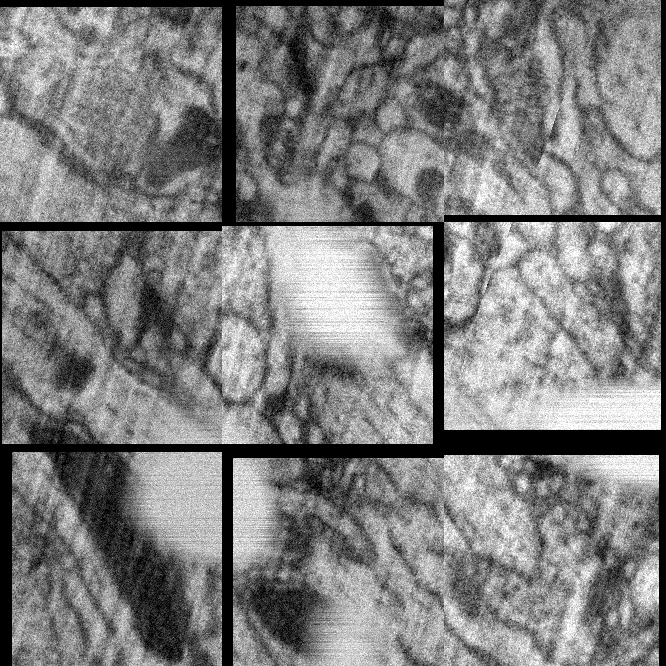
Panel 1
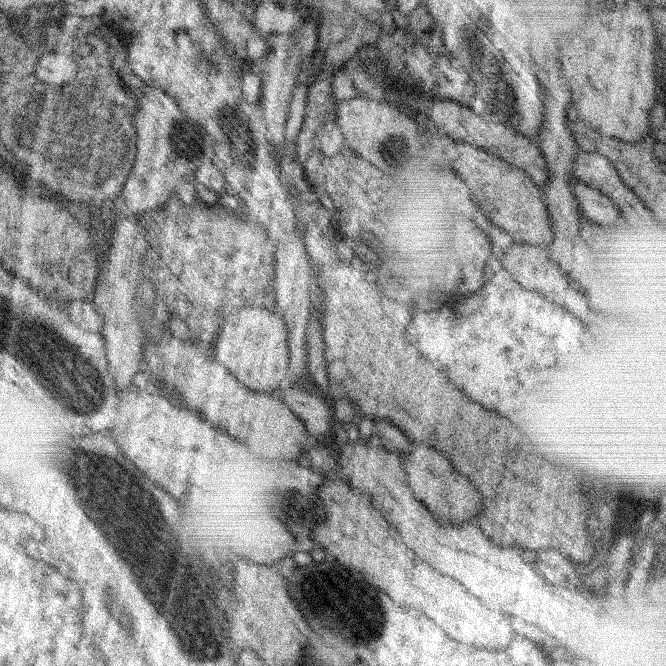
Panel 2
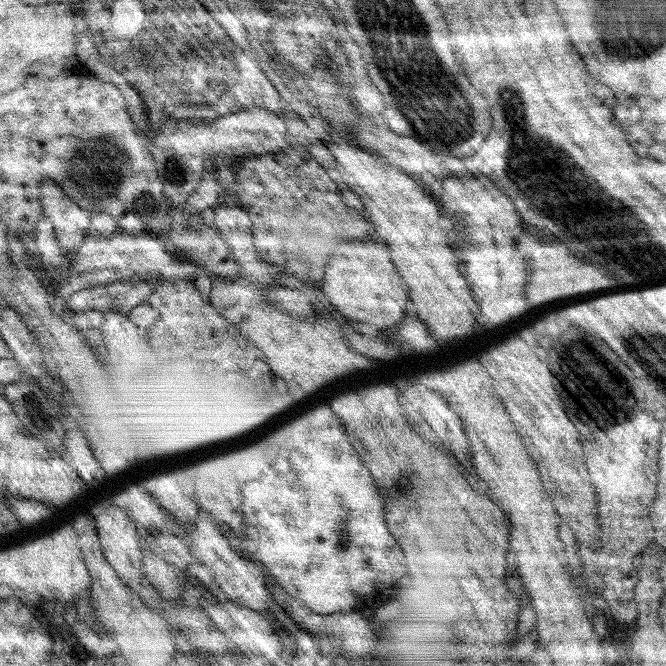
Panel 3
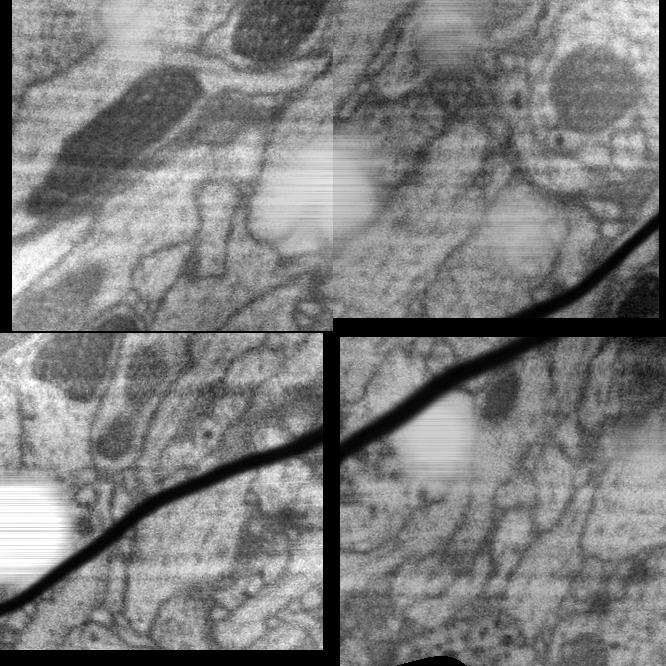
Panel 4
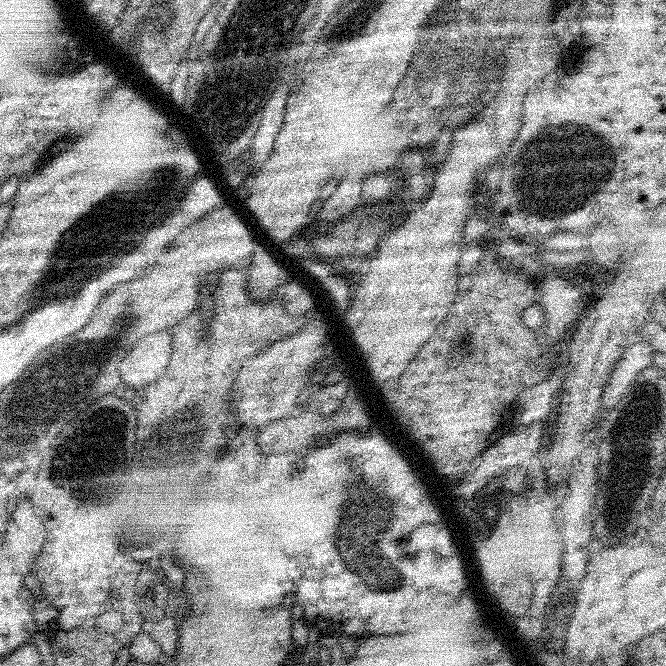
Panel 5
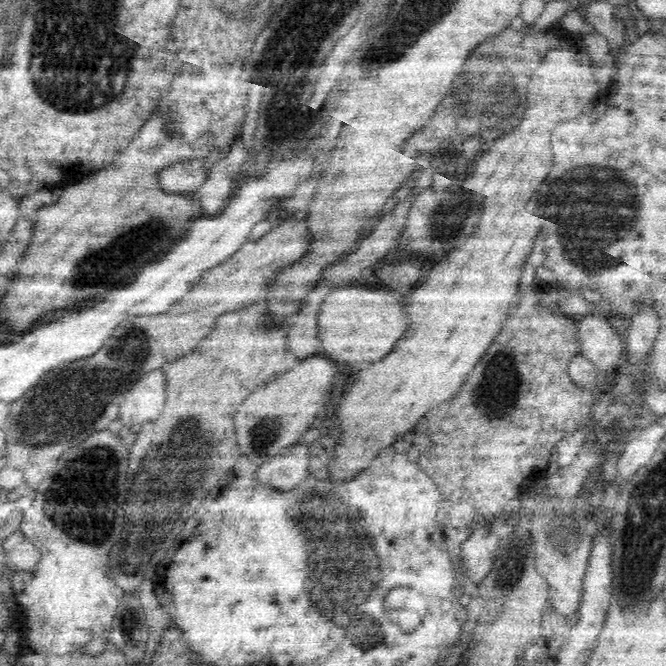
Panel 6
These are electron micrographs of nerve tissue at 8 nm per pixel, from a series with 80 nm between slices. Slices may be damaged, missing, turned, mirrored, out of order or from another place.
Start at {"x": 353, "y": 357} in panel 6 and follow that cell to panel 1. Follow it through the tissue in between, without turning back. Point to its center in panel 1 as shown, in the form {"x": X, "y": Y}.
{"x": 232, "y": 356}

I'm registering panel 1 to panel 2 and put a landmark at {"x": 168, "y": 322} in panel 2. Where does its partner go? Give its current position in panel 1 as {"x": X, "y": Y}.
{"x": 168, "y": 318}

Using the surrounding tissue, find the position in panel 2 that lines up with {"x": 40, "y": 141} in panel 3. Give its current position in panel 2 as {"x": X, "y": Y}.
{"x": 192, "y": 4}

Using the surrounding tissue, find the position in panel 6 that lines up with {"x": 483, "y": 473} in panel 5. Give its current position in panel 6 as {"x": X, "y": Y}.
{"x": 515, "y": 510}

